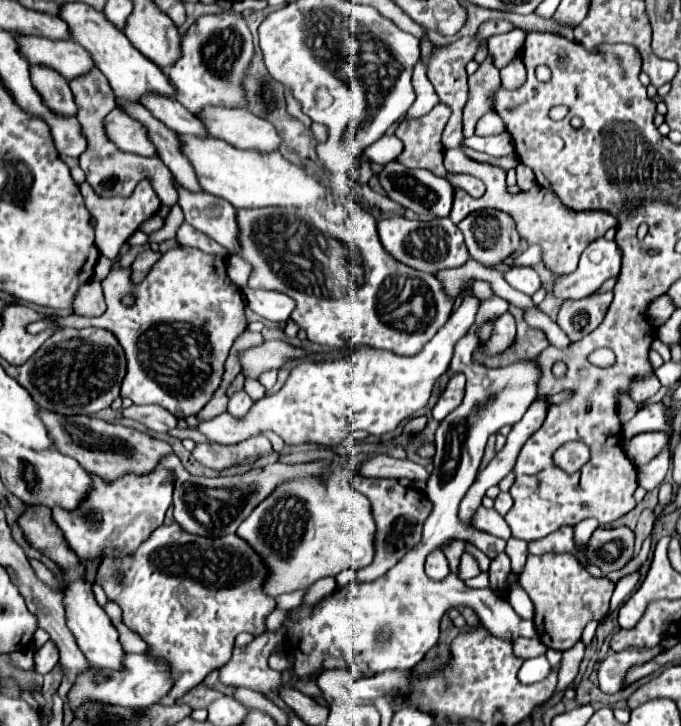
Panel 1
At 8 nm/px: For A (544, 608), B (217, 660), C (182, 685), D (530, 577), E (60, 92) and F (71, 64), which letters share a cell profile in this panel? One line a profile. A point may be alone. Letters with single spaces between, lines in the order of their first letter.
A D
B C
E
F

